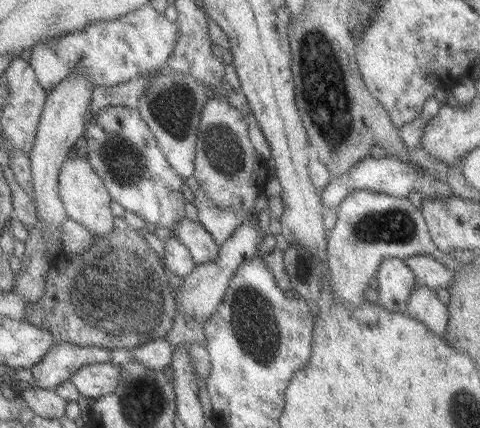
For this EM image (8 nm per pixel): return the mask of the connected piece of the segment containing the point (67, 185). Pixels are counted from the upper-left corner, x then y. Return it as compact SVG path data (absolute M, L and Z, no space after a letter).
M75 153L69 155L60 168L58 184L60 200L68 219L85 226L92 233L93 238L106 237L113 232L115 216L110 210L111 196L99 173L91 167L87 159Z

